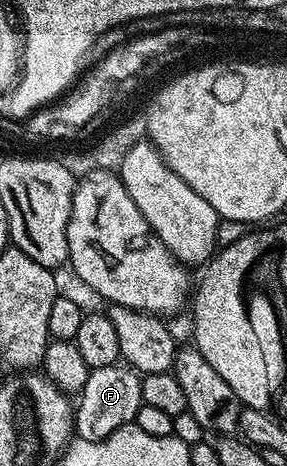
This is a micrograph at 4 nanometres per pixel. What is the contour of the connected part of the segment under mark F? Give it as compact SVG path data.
M116 364L92 369L87 383L81 389L74 410L74 432L85 442L101 442L109 438L119 427L132 424L142 399L142 376L130 366Z

